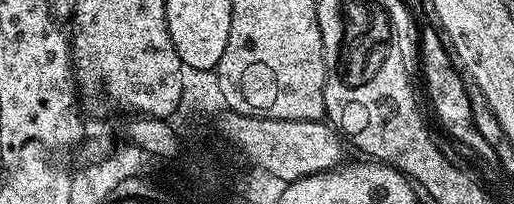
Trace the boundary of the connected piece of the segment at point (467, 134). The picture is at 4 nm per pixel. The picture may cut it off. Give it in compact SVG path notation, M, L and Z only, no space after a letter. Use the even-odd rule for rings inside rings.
M427 27L423 31L423 79L427 82L427 95L431 98L431 107L435 110L440 125L457 142L464 143L481 162L491 163L495 159L495 151L491 148L490 141L483 136L485 134L477 122L476 112L471 112L471 99L467 96L466 85L463 84L464 76L459 71L460 76L455 72L457 67L453 62L452 52L445 46L440 32L435 27L434 29Z

